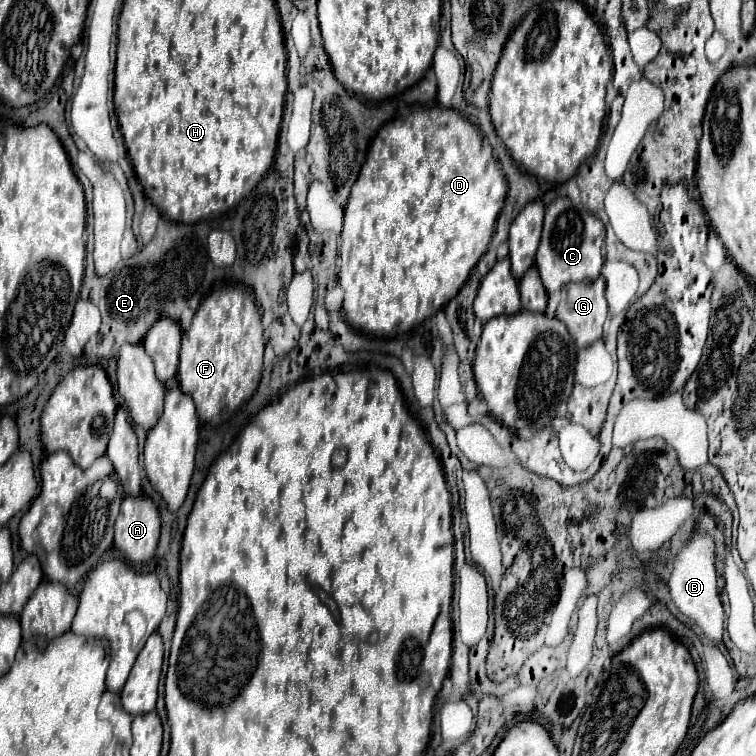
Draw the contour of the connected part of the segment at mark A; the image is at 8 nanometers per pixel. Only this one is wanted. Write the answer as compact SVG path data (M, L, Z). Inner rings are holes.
M126 496L114 526L114 546L130 562L146 562L154 556L160 534L160 510L148 496Z

